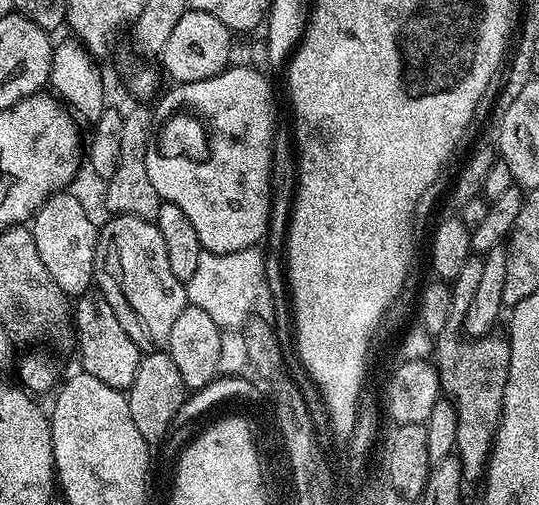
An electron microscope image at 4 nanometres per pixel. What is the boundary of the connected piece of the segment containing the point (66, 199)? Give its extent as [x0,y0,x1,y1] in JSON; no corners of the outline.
[32,190,98,298]

